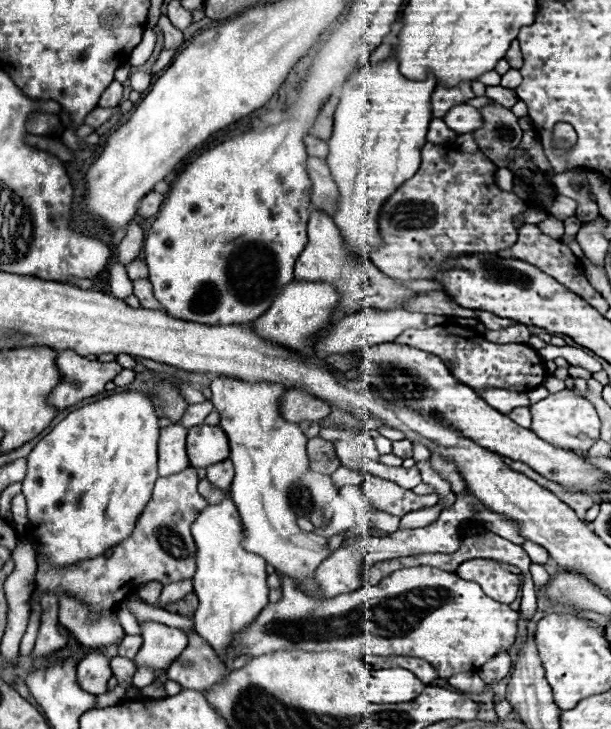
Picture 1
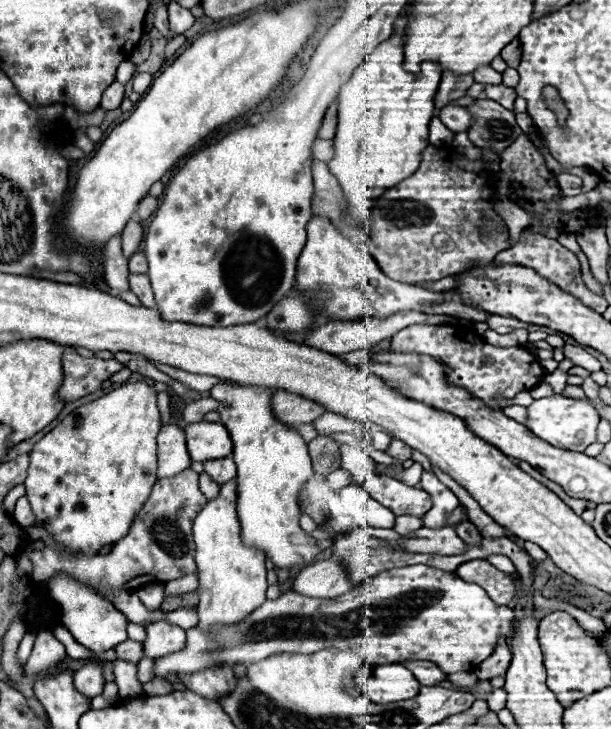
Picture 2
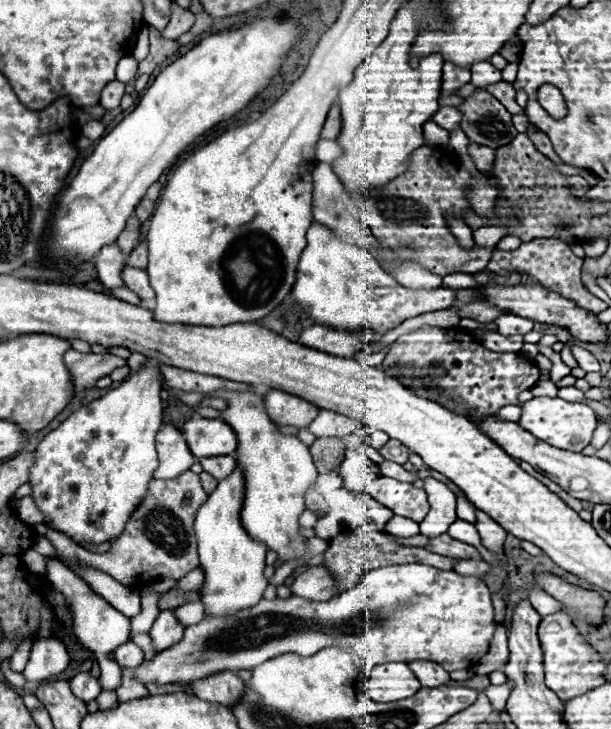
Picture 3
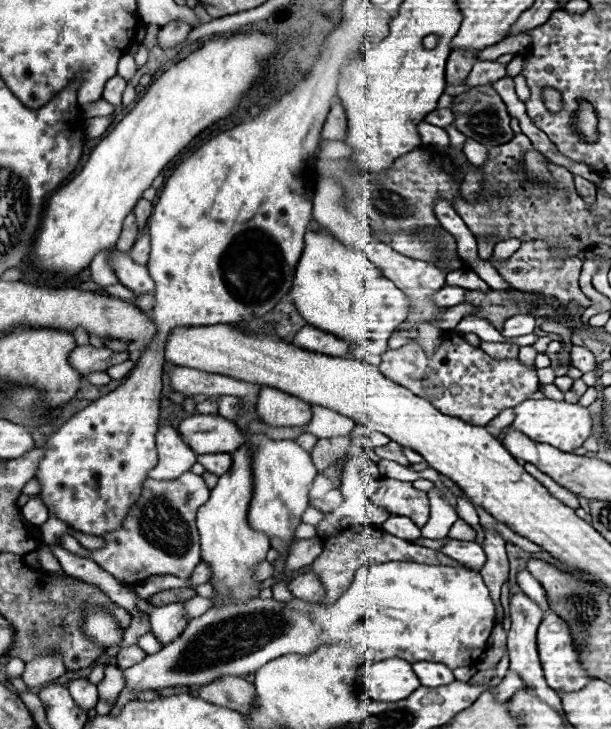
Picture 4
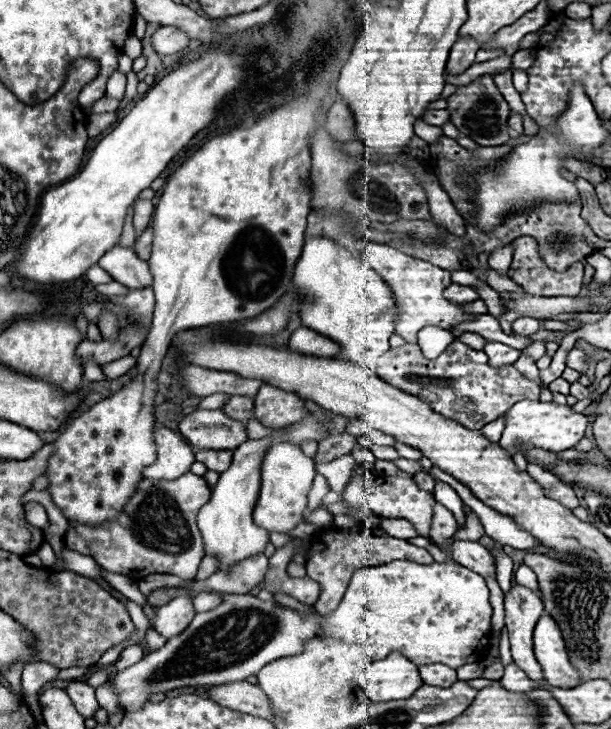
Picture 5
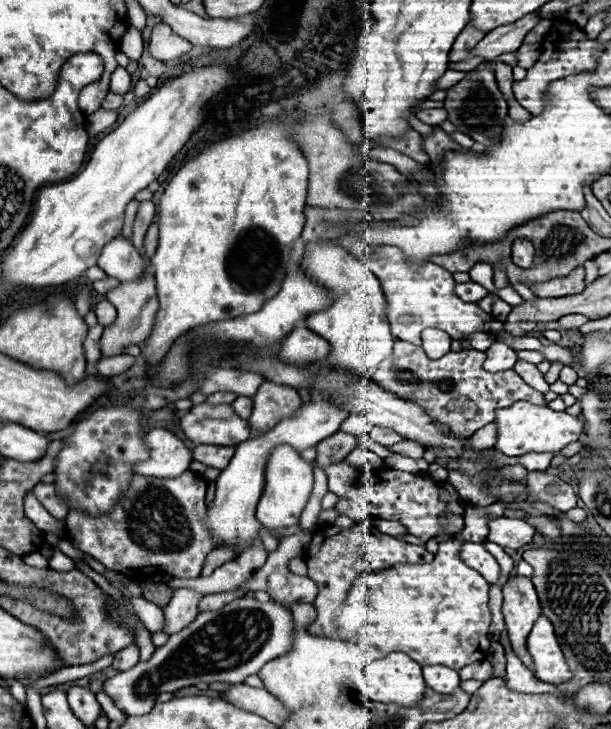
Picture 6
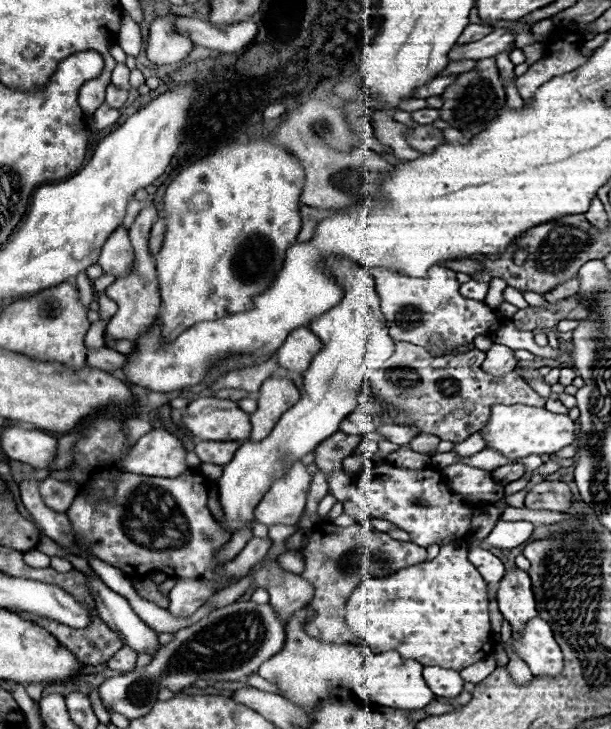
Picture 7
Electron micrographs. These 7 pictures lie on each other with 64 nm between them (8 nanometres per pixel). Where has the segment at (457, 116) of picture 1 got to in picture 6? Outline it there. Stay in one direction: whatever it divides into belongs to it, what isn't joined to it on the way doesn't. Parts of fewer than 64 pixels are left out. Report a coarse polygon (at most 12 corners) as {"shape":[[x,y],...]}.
{"shape":[[444,108],[418,110],[416,118],[424,124],[438,126],[448,120]]}

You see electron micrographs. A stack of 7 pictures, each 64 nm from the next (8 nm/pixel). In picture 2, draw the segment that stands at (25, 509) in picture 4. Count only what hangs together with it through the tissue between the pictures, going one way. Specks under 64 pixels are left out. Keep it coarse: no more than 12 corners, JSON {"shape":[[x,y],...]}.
{"shape":[[18,498],[12,512],[20,526],[32,526],[34,514],[28,498]]}

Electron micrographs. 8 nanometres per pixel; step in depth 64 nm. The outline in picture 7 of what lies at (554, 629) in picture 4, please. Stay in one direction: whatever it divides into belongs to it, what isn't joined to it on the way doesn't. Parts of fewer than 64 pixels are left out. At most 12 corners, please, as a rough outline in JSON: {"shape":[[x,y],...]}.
{"shape":[[542,618],[530,620],[508,650],[534,676],[554,678],[564,666],[562,652]]}

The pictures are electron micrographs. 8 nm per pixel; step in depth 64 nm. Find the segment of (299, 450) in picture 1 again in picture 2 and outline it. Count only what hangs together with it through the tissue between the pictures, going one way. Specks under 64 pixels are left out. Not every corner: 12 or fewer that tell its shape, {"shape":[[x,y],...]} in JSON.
{"shape":[[272,388],[210,390],[232,436],[246,546],[278,570],[322,552],[298,524],[308,446]]}

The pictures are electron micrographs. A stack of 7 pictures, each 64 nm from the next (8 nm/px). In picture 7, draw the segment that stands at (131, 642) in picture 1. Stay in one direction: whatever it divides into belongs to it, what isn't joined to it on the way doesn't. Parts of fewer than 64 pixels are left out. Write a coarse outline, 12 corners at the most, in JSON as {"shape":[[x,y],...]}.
{"shape":[[130,646],[118,650],[108,668],[128,672],[136,668],[136,652]]}

